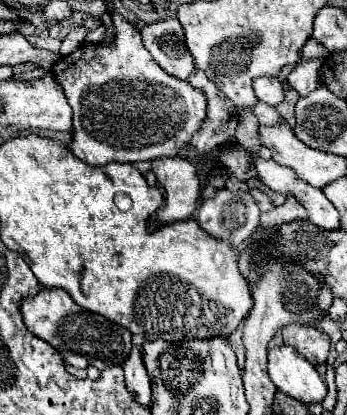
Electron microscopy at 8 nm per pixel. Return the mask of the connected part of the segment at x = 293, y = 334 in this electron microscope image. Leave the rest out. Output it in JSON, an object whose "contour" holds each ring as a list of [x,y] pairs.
{"contour":[[[289,324],[283,328],[283,342],[293,346],[301,356],[305,356],[313,366],[325,364],[329,354],[329,336],[313,326]]]}

